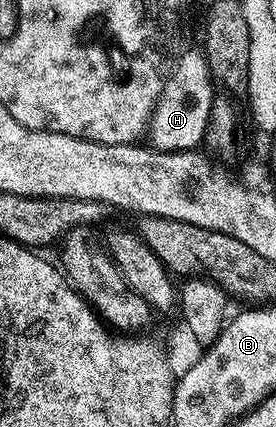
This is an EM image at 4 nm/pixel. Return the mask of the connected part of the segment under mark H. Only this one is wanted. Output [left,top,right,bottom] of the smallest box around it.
[147,50,213,151]

